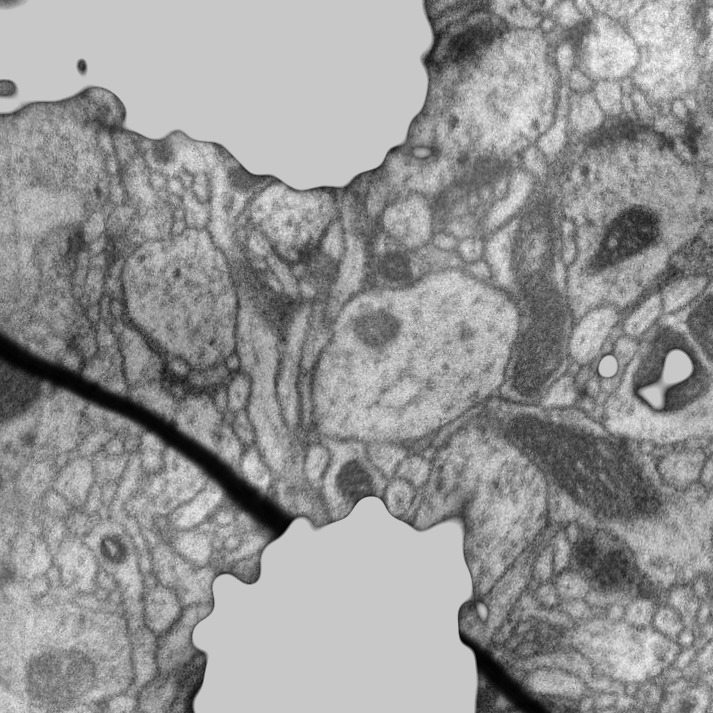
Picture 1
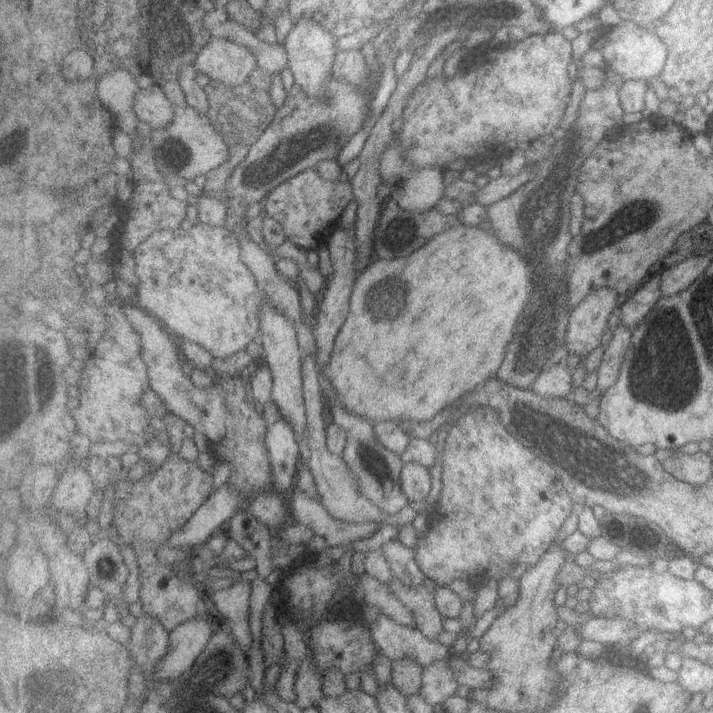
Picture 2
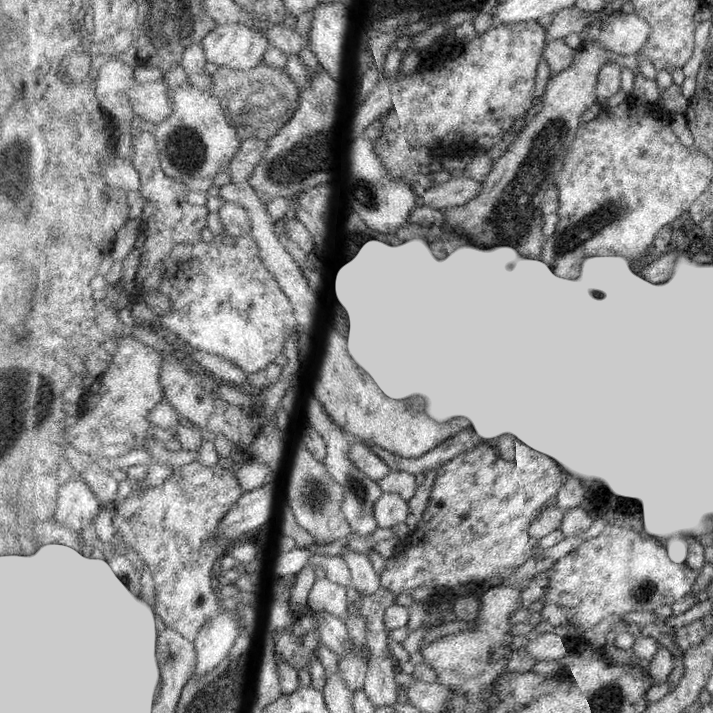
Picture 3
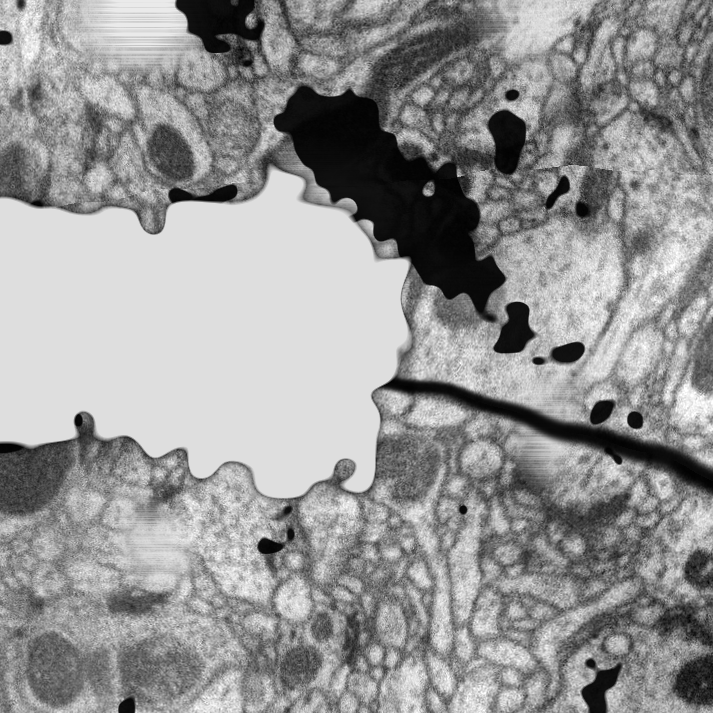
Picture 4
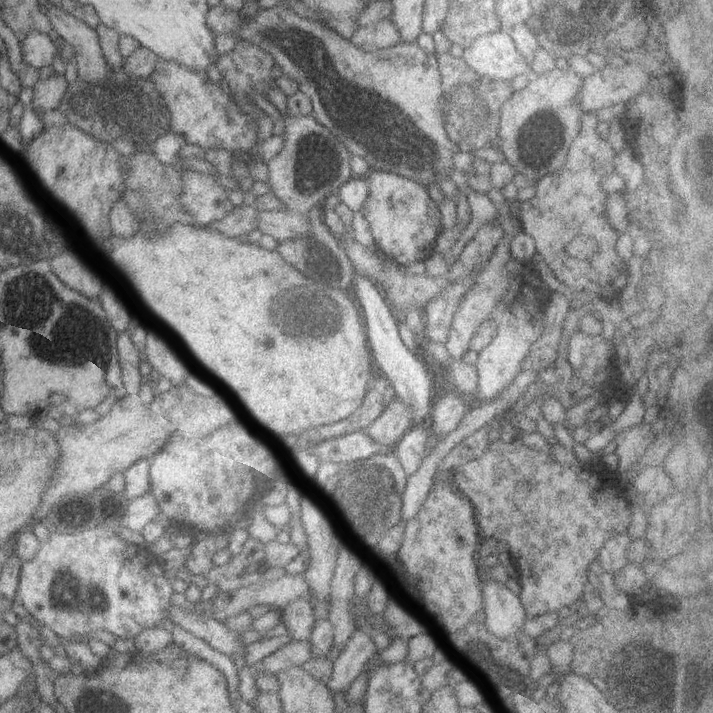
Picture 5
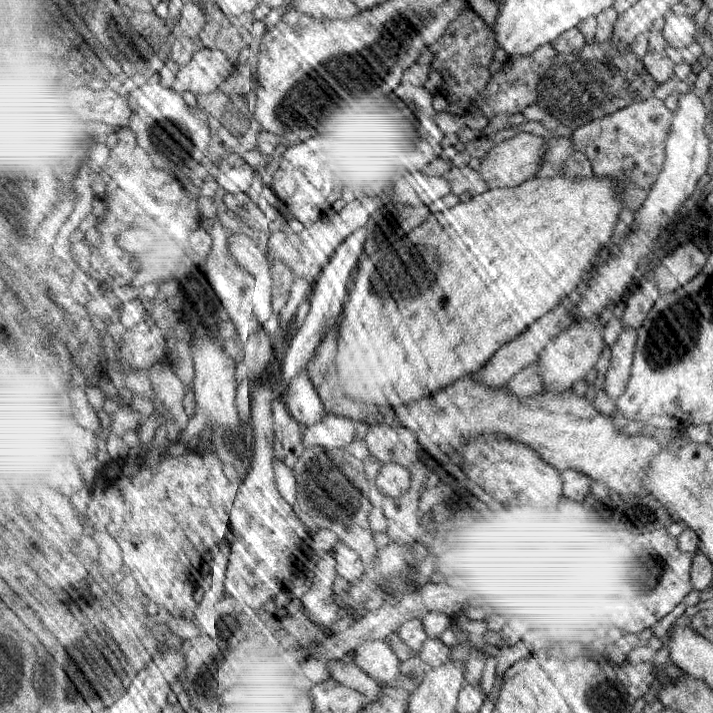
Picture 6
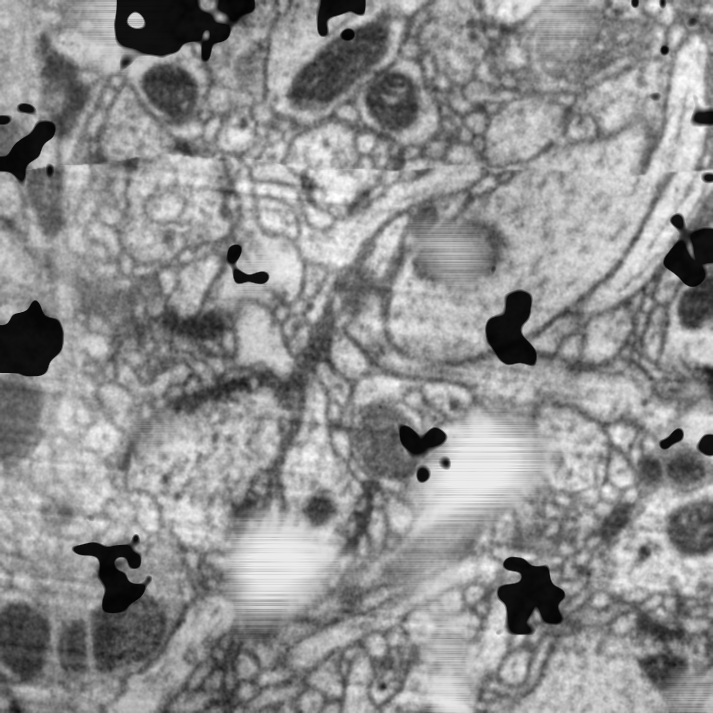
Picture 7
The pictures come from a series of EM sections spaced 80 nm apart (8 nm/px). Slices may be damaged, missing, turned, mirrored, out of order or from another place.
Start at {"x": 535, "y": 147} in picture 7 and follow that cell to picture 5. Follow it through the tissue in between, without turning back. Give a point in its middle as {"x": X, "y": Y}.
{"x": 200, "y": 196}

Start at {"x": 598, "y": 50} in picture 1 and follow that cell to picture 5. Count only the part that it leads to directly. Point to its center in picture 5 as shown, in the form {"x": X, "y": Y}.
{"x": 35, "y": 49}

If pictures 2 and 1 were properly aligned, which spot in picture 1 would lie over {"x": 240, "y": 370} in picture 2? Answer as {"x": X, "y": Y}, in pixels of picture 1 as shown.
{"x": 217, "y": 384}

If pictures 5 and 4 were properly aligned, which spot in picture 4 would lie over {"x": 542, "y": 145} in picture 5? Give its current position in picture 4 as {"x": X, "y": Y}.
{"x": 168, "y": 154}

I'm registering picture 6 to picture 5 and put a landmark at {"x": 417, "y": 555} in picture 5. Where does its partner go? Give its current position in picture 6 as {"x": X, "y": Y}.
{"x": 284, "y": 539}

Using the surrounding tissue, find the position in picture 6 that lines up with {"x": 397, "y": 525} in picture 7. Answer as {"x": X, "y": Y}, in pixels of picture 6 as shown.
{"x": 344, "y": 562}

